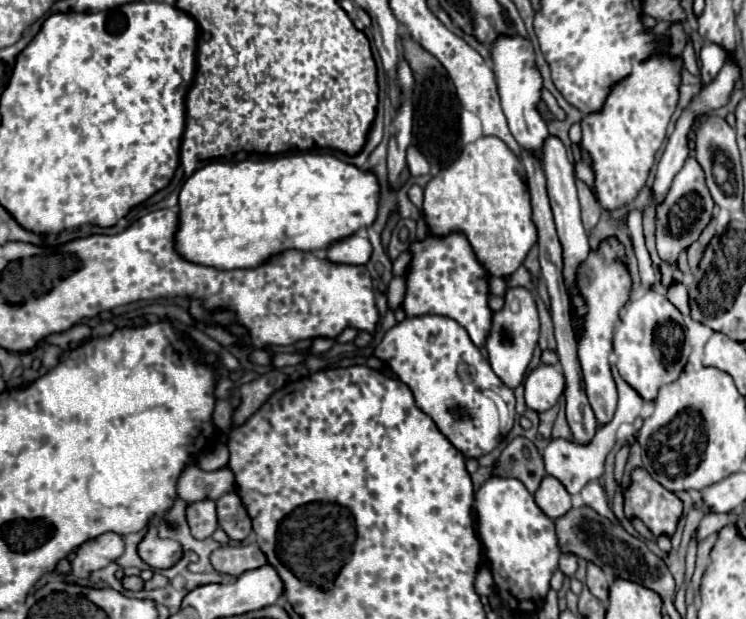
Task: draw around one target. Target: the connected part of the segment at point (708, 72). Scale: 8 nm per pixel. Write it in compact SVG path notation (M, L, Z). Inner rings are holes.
M705 41L699 57L701 57L701 79L703 79L703 83L709 83L719 73L721 65L727 59L727 53L725 53L725 49L721 49L721 45L713 45L711 41Z

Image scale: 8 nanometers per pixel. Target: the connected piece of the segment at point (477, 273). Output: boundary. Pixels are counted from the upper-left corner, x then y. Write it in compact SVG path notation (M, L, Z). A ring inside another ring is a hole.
M453 231L449 235L433 235L427 233L423 241L413 241L411 247L411 263L405 275L407 291L403 297L403 311L407 317L419 317L419 315L443 315L459 325L463 325L471 337L471 341L477 347L485 347L485 337L489 337L489 317L493 317L493 311L489 307L489 273L473 253L473 247L469 245L465 233Z

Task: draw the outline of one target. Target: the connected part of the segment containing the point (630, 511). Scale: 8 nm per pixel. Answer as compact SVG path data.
M637 467L631 473L631 483L627 489L623 489L623 507L625 507L625 517L627 519L641 519L649 531L653 535L667 535L669 539L673 537L673 533L677 531L679 519L683 517L683 501L673 493L667 491L661 483L653 481L653 477L649 477L649 471L645 467Z

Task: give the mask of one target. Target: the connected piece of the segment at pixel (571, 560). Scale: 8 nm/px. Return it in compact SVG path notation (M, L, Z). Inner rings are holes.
M563 553L559 559L559 569L571 577L577 571L577 557L573 557L573 553Z

